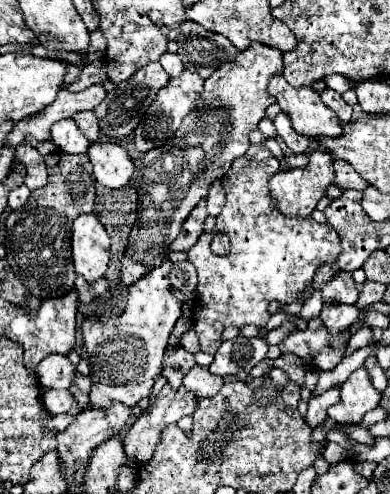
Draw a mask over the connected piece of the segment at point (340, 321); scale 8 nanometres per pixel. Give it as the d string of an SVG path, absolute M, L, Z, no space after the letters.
M323 303L321 309L321 319L327 325L329 331L341 331L347 329L357 317L359 317L359 309L357 305L345 305L345 303Z

